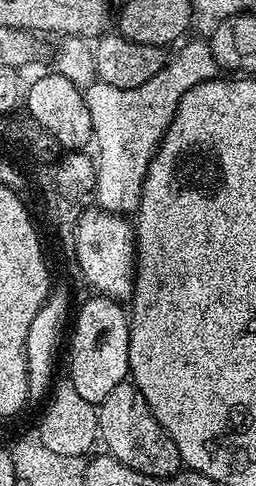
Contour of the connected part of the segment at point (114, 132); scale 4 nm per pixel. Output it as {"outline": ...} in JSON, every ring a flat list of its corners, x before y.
{"outline":[[203,39,186,43,181,43,176,48,181,47,176,57,173,60,171,57,158,70,158,74,154,74,150,82,142,82,142,86,119,88,95,82,83,89,84,101,90,110,92,138,96,148,95,203,108,212,135,213,136,207,140,205,146,170,178,110,178,102,194,86,217,79,218,65,212,57,210,44]]}

